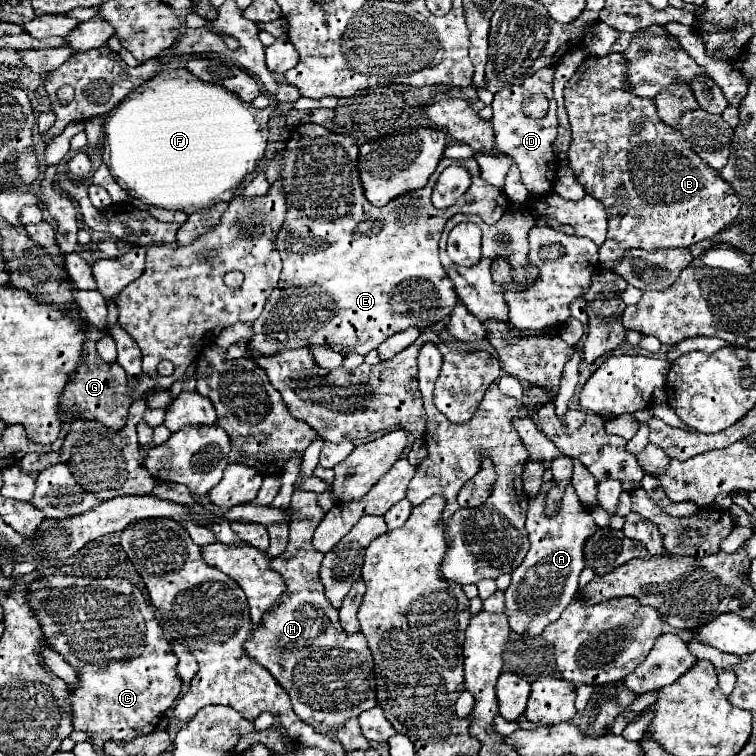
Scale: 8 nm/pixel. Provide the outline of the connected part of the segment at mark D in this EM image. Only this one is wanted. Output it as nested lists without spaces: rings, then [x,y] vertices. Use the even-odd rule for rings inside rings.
[[[546,66],[538,70],[534,76],[526,78],[524,84],[520,86],[502,88],[500,92],[496,92],[492,100],[492,110],[494,110],[492,126],[496,134],[496,146],[500,152],[508,154],[518,164],[522,174],[522,184],[528,188],[530,196],[542,196],[550,192],[556,176],[556,154],[552,150],[552,144],[558,134],[558,118],[556,118],[556,100],[552,92],[552,82],[554,82],[554,66]],[[534,94],[544,94],[550,100],[550,110],[540,120],[528,118],[522,112],[522,100]]]

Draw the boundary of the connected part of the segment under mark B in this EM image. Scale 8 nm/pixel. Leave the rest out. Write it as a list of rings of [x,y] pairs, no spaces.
[[[608,54],[608,56],[590,56],[586,58],[580,68],[574,72],[574,76],[566,82],[564,86],[564,102],[566,102],[566,112],[568,112],[568,118],[570,118],[570,126],[572,126],[572,142],[570,142],[570,150],[568,150],[568,160],[570,160],[570,166],[572,170],[576,172],[580,184],[584,186],[586,194],[594,196],[596,200],[600,200],[606,208],[606,216],[608,216],[608,238],[606,242],[598,248],[598,254],[600,254],[600,266],[602,268],[612,268],[618,260],[622,260],[626,256],[628,250],[632,248],[642,248],[642,250],[660,250],[660,248],[688,248],[690,244],[694,242],[700,242],[704,238],[712,238],[716,232],[724,230],[728,224],[732,224],[742,208],[742,202],[738,198],[738,194],[732,190],[732,186],[728,182],[724,182],[720,178],[720,174],[714,170],[714,168],[708,168],[708,164],[704,164],[704,160],[700,160],[700,156],[696,156],[696,152],[692,152],[690,144],[684,140],[684,136],[680,132],[676,132],[674,128],[666,126],[658,114],[656,114],[656,108],[654,108],[654,102],[650,100],[640,100],[636,96],[632,96],[632,92],[628,92],[624,88],[624,80],[622,80],[622,74],[624,74],[624,58],[620,54]]]

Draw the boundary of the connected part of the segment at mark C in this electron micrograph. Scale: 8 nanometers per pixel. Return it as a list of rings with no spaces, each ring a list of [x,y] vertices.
[[[134,584],[128,588],[128,592],[132,592],[132,596],[128,596],[128,600],[132,600],[128,608],[140,608],[140,616],[144,616],[144,628],[148,628],[148,632],[144,632],[144,636],[148,636],[148,648],[144,648],[144,656],[128,656],[128,660],[116,660],[112,664],[88,664],[88,660],[76,660],[76,652],[68,648],[68,640],[60,640],[60,632],[52,628],[52,616],[44,612],[42,620],[48,624],[48,628],[44,628],[44,636],[50,646],[62,654],[80,676],[82,686],[72,690],[70,696],[74,728],[86,730],[90,734],[90,742],[100,754],[104,752],[102,746],[106,740],[130,742],[138,736],[154,732],[166,710],[174,706],[182,688],[182,682],[176,676],[178,658],[162,634],[152,606],[144,600],[142,592]]]

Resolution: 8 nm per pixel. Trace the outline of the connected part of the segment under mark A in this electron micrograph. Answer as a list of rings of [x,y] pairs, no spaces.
[[[569,484],[560,502],[560,508],[551,517],[545,515],[546,497],[529,499],[525,528],[530,549],[524,562],[512,572],[512,584],[506,594],[506,616],[516,634],[538,636],[548,624],[560,618],[566,606],[578,594],[578,578],[584,570],[584,544],[596,532],[590,510],[582,506],[572,484]]]

